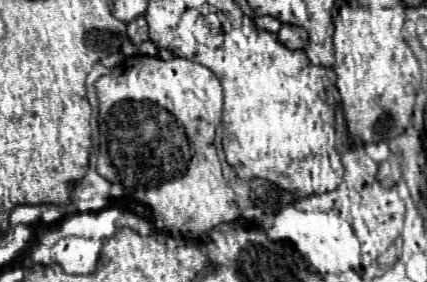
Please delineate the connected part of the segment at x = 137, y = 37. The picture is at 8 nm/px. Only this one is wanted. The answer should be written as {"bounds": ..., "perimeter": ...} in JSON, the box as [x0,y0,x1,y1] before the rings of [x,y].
{"bounds":[127,16,149,46],"perimeter":[[[143,16],[131,20],[131,22],[127,24],[127,28],[129,28],[129,40],[131,40],[135,46],[141,46],[141,44],[149,38],[149,36],[147,36],[147,22],[145,22]]]}

